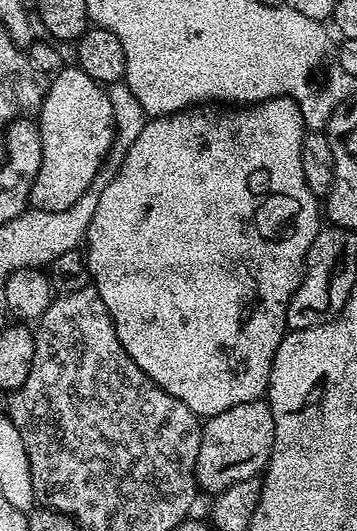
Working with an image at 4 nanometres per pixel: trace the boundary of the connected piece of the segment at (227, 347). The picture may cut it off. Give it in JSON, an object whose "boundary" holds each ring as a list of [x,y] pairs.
{"boundary":[[[281,95],[278,99],[265,99],[262,103],[238,105],[233,109],[199,105],[177,112],[172,122],[178,126],[175,139],[166,135],[167,120],[154,117],[146,122],[140,137],[136,137],[136,145],[128,149],[116,177],[112,177],[108,189],[100,193],[100,205],[96,205],[96,213],[86,230],[84,258],[86,271],[94,278],[92,286],[98,292],[100,301],[104,301],[114,322],[116,337],[120,337],[120,345],[124,345],[128,357],[132,357],[132,361],[136,361],[136,365],[140,365],[140,369],[156,381],[156,385],[172,393],[172,397],[184,401],[184,405],[188,405],[195,415],[209,417],[224,409],[232,409],[232,405],[261,399],[267,394],[274,354],[288,330],[286,310],[302,280],[308,249],[320,229],[320,199],[312,193],[312,189],[308,189],[304,169],[300,166],[304,124],[296,100]]]}

